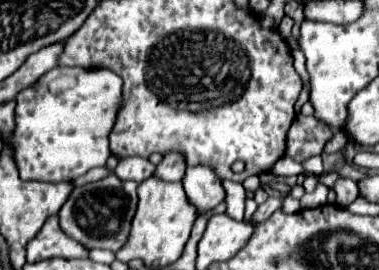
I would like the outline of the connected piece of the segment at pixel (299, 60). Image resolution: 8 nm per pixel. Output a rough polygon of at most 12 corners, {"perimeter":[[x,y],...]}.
{"perimeter":[[298,45],[292,52],[293,66],[303,82],[309,80],[305,56]]}

